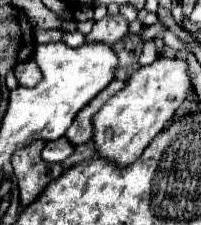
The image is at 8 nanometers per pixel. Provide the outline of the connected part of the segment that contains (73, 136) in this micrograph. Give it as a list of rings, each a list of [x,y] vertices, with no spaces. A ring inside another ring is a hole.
[[[114,79],[108,87],[104,87],[104,89],[92,99],[92,103],[88,103],[86,107],[82,107],[82,109],[78,111],[78,115],[76,115],[74,121],[72,121],[72,125],[70,125],[68,131],[64,133],[64,137],[66,137],[74,147],[90,141],[90,135],[92,135],[92,115],[94,115],[112,95],[116,95],[122,87],[124,87],[124,83],[118,81],[118,79]]]

